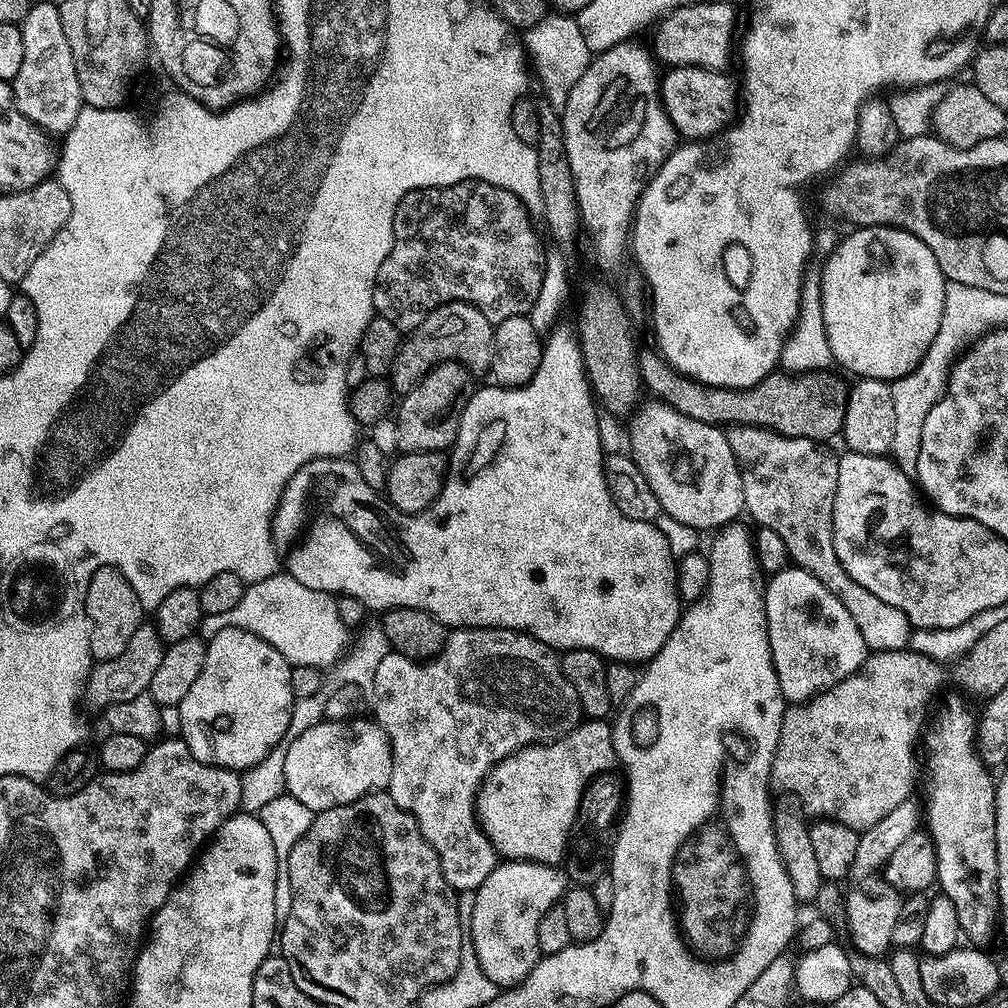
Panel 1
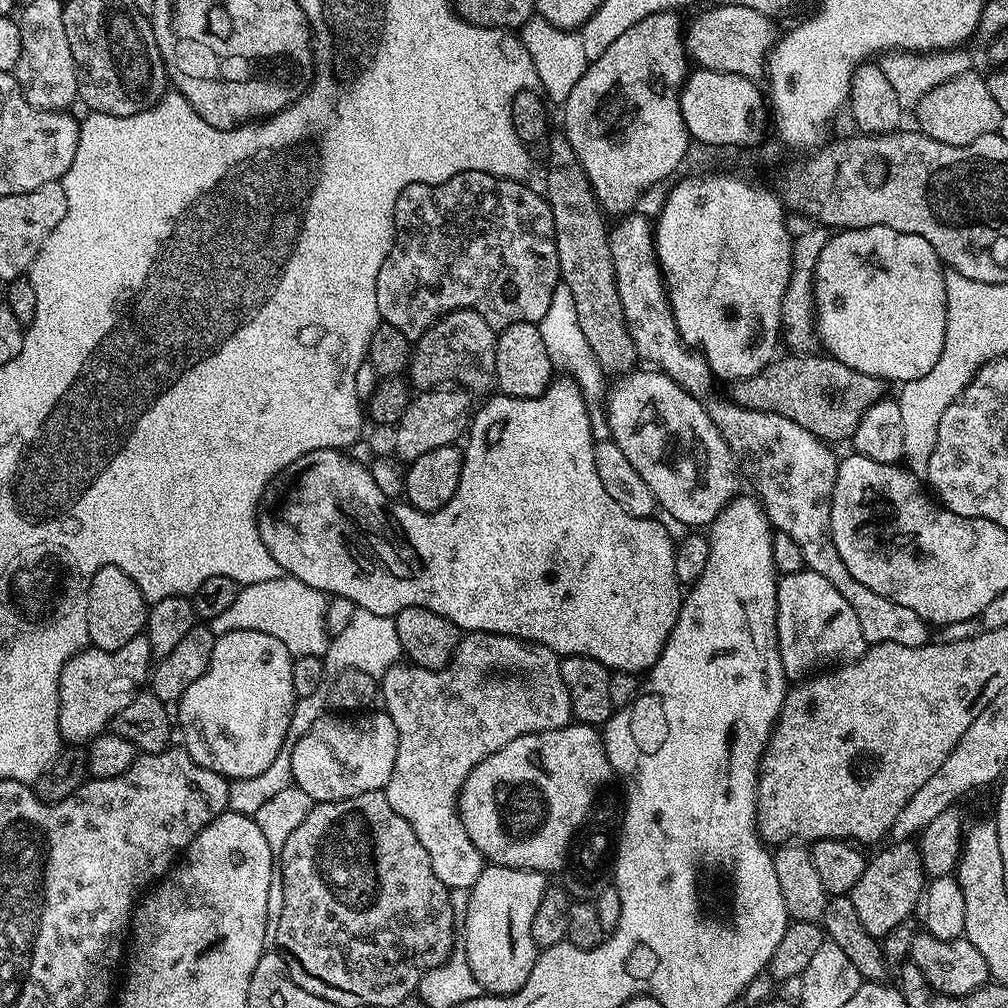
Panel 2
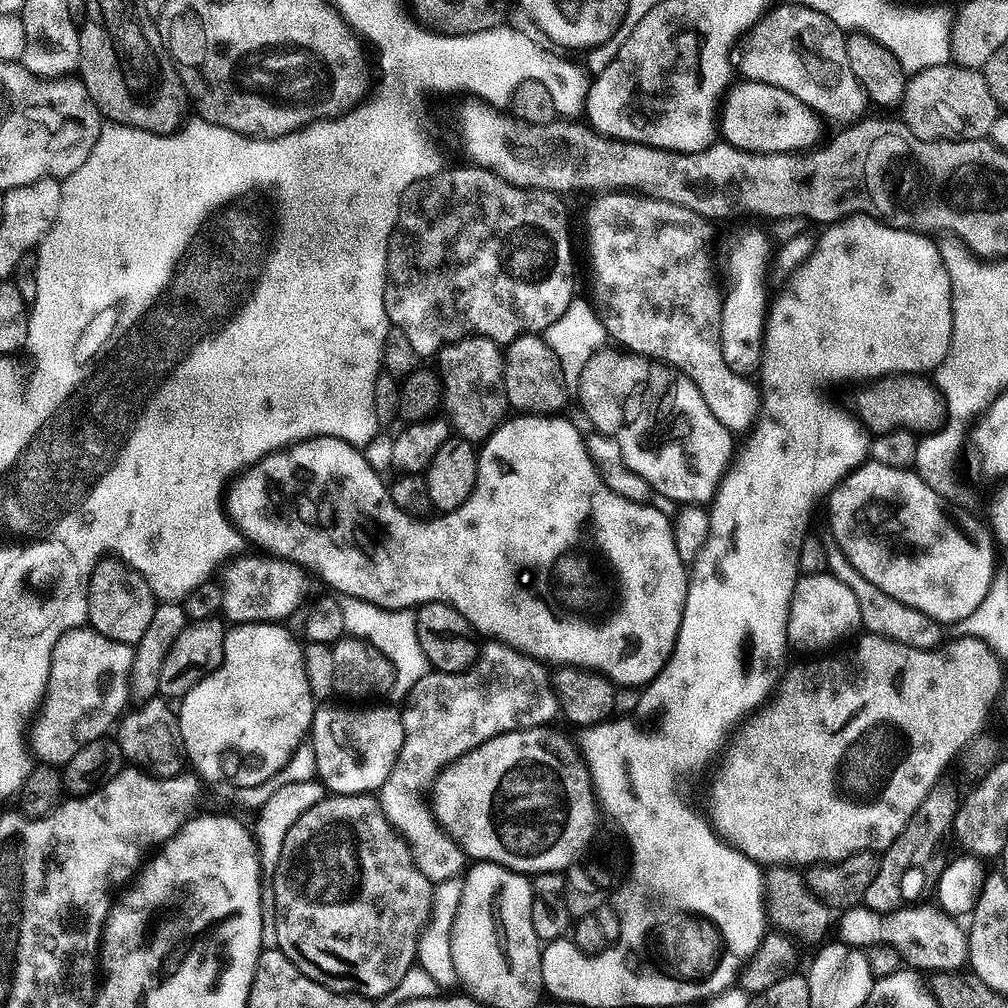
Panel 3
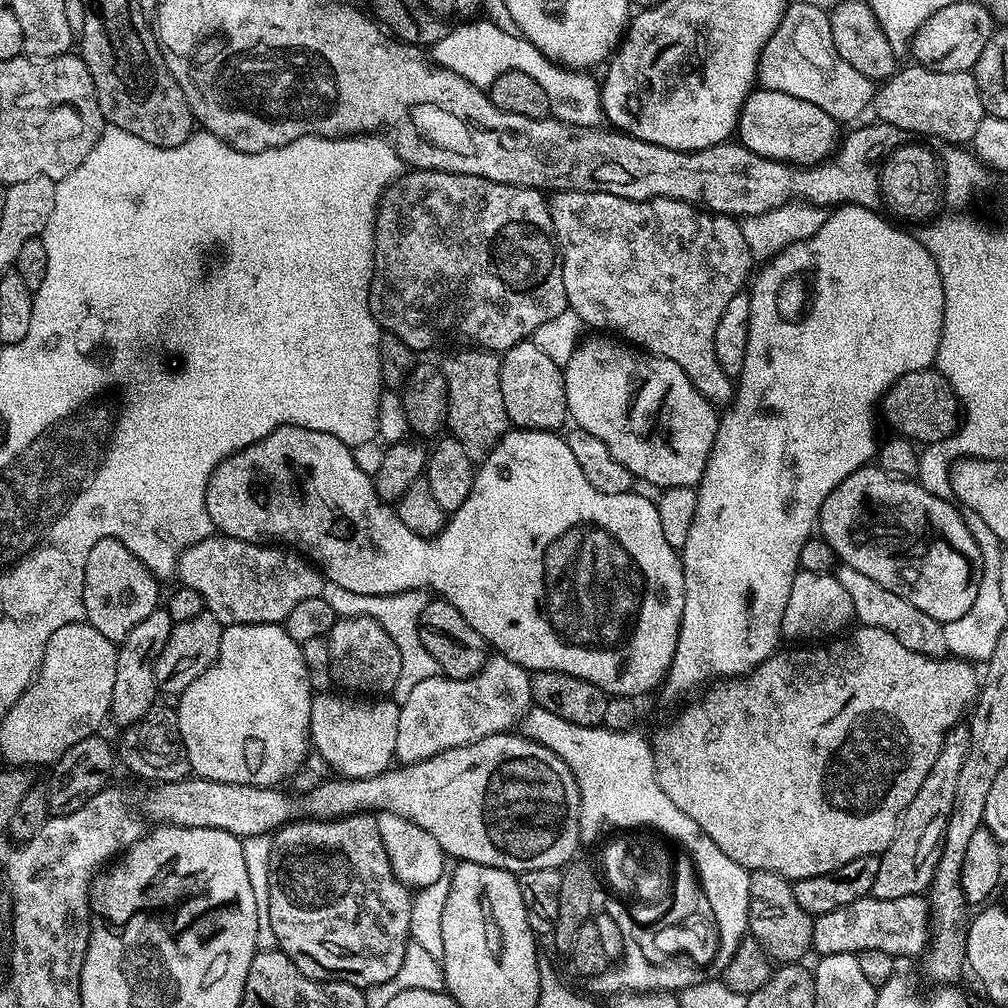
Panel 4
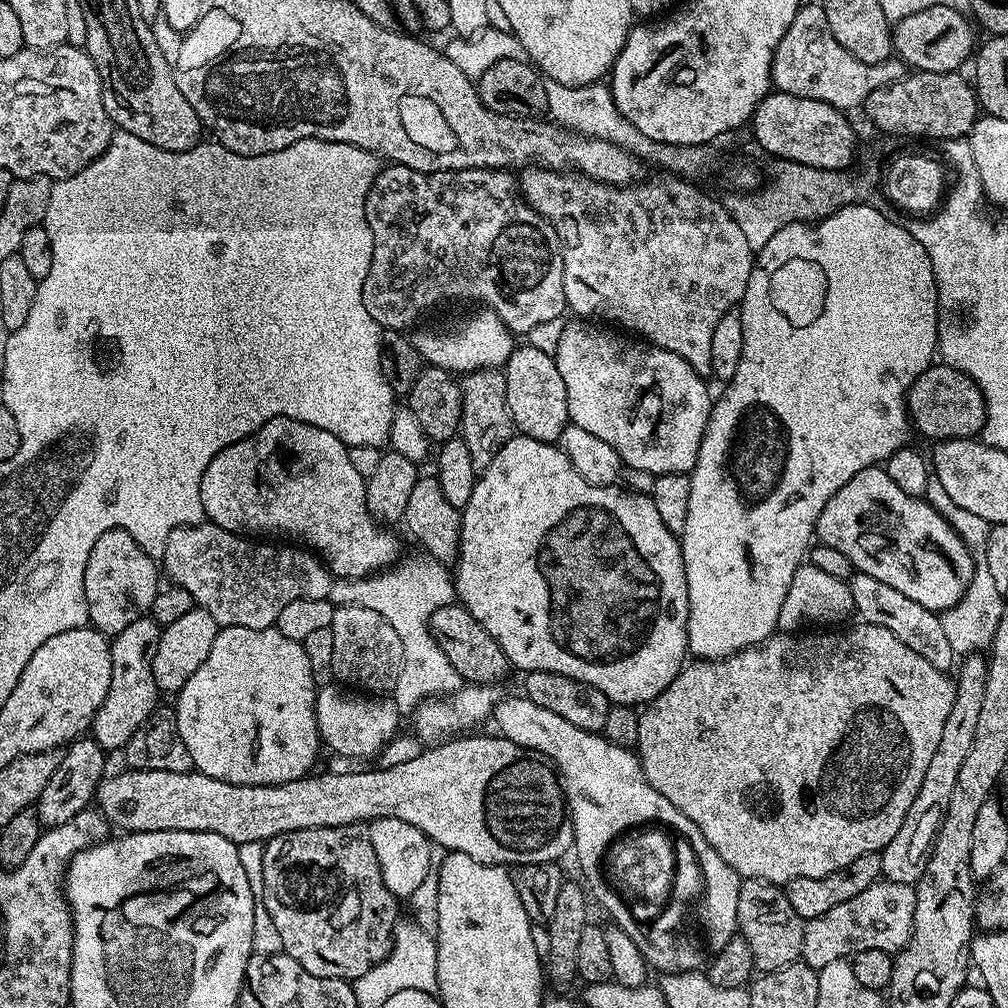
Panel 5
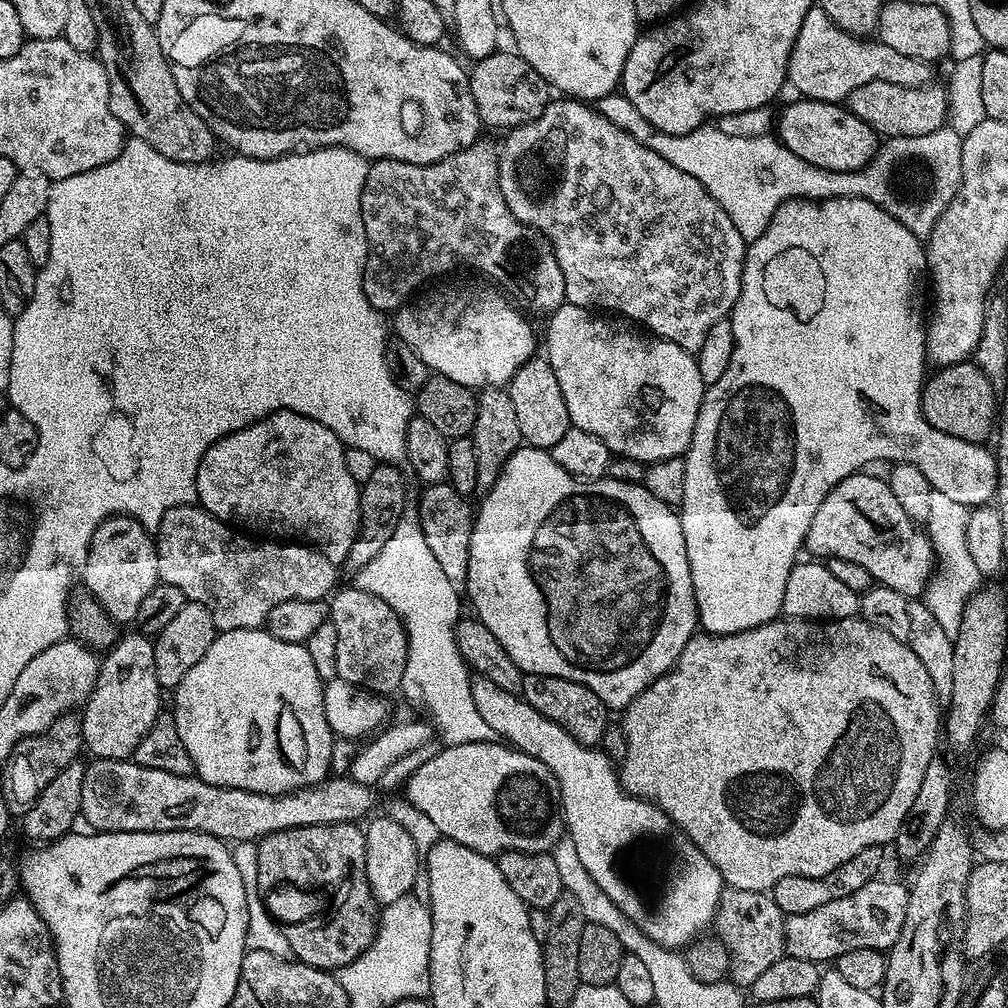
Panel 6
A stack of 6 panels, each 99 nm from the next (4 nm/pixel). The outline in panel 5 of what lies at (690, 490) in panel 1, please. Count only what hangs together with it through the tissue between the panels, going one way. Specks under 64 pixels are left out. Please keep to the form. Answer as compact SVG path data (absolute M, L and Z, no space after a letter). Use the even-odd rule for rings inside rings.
M584 318L573 321L573 324L565 323L554 353L558 374L562 374L562 382L566 382L569 421L614 446L620 455L621 465L648 472L654 477L675 472L691 473L698 462L698 450L714 403L713 393L708 393L704 385L705 377L670 350L629 338L611 327L599 328L596 325L599 323Z

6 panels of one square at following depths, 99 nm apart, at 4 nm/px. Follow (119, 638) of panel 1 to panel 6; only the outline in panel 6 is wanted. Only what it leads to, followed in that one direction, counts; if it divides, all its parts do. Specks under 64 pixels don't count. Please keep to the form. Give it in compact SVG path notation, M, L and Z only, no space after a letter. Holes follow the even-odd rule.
M117 514L102 521L98 530L94 530L82 567L83 587L99 602L102 610L106 610L108 617L120 626L128 626L135 621L138 606L142 606L146 594L161 583L153 533L143 528L133 516Z

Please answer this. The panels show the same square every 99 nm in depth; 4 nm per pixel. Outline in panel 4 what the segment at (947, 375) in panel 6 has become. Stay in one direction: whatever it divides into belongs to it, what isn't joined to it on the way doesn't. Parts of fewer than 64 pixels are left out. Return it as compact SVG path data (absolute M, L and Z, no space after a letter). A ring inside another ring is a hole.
M935 367L923 368L902 374L889 386L882 397L884 420L893 428L893 433L907 438L917 445L927 446L942 442L956 431L962 409L950 382Z

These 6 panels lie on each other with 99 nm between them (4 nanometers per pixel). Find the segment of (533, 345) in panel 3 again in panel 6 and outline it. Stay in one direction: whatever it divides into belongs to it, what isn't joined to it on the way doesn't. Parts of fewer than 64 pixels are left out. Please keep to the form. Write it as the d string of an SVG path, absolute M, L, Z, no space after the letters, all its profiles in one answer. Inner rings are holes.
M547 359L527 360L512 375L506 390L510 394L510 402L514 402L520 439L527 447L550 450L554 442L560 441L562 434L573 427L570 414L566 410L566 398L562 398L562 386L558 386L558 378L554 378L554 370L548 365Z

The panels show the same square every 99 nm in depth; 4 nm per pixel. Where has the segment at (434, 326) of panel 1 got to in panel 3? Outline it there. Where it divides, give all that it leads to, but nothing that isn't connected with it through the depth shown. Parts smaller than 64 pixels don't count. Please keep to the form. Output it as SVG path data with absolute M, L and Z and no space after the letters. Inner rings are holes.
M467 334L452 343L444 345L435 357L435 371L442 385L442 404L448 407L447 417L450 419L451 427L455 435L464 440L483 442L488 439L495 428L505 419L509 411L506 390L502 383L504 378L504 354L501 345L496 344L490 338Z

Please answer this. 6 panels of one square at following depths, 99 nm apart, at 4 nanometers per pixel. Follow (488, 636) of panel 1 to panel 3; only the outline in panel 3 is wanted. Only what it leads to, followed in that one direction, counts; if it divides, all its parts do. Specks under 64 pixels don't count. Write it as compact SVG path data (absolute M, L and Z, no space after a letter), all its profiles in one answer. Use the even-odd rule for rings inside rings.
M488 642L479 649L476 661L462 672L429 671L418 683L407 689L408 701L402 704L400 717L404 727L402 750L396 759L390 778L380 788L378 799L386 818L395 826L401 838L408 843L418 870L433 882L457 879L465 871L466 857L436 820L430 807L430 793L441 772L462 754L474 750L482 742L520 728L543 728L557 719L556 691L552 688L549 669L533 656L514 650L508 644Z

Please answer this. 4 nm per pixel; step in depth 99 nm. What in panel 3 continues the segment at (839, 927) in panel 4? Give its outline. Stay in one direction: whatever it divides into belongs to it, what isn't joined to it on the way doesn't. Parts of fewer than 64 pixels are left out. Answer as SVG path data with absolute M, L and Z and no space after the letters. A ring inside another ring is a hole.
M924 903L905 906L897 912L888 913L872 912L863 906L845 908L838 916L839 939L852 948L861 950L870 949L875 944L894 946L901 961L909 969L919 970L924 974L960 972L968 964L967 931L962 926L960 928L953 917L941 912L939 907Z

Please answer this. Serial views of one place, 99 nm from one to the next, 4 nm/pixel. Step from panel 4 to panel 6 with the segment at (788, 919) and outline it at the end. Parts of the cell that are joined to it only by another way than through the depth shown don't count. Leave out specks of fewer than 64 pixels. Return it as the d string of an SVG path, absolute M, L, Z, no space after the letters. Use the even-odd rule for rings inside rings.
M725 887L716 907L715 939L721 940L732 959L731 983L741 989L751 989L754 978L759 978L774 962L786 954L784 951L785 915L778 910L778 902L768 892L738 890Z

